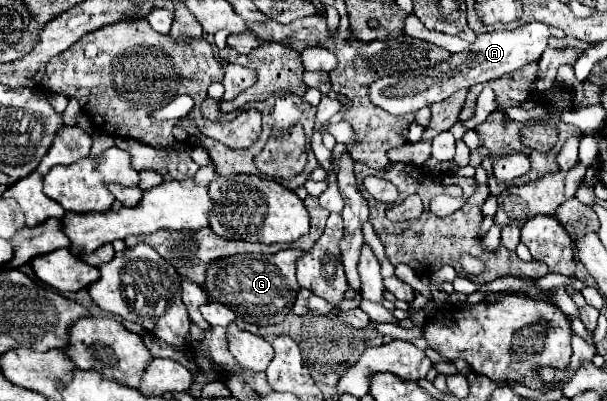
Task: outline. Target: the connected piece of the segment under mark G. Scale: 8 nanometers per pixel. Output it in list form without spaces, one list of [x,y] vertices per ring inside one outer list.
[[[287,249],[275,255],[253,257],[251,253],[239,253],[215,259],[207,265],[205,273],[205,293],[215,301],[229,305],[237,311],[237,317],[251,325],[275,325],[285,319],[285,315],[293,309],[299,285],[295,279],[295,261],[303,251]]]

